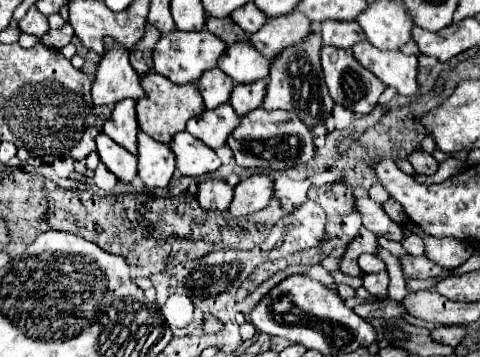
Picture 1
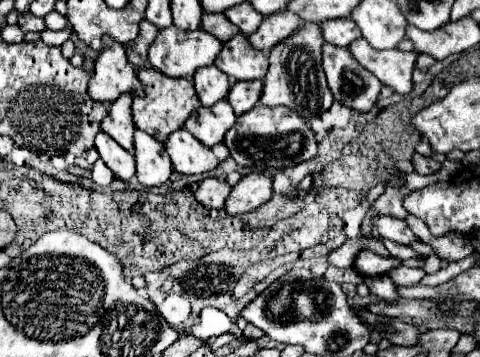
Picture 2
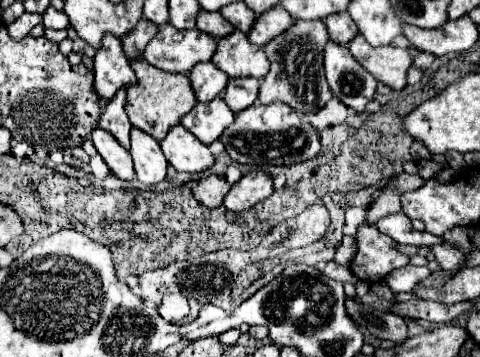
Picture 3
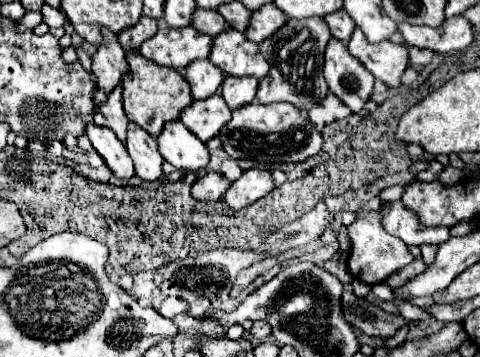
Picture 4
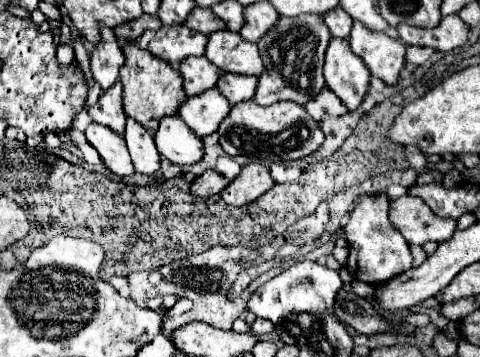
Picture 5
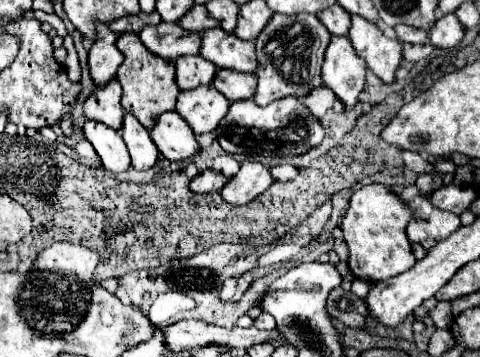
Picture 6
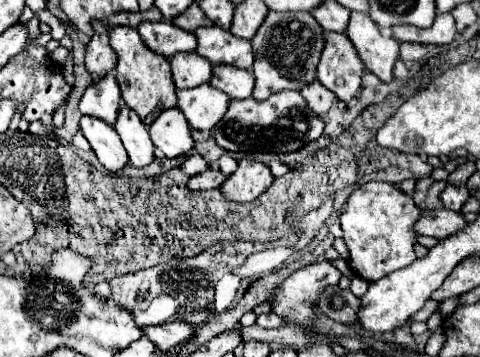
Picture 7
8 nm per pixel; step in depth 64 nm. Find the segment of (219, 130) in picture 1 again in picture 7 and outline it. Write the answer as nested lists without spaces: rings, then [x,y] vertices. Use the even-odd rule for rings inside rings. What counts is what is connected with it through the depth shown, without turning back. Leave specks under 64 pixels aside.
[[[202,84],[190,90],[176,90],[178,108],[196,130],[212,130],[216,122],[224,116],[230,98],[224,92],[212,88],[210,84]]]

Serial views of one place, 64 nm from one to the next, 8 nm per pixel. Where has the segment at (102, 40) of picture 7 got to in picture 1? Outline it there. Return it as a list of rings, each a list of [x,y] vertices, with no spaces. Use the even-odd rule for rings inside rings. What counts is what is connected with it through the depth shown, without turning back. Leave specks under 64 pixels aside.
[[[112,46],[104,52],[92,82],[94,104],[116,104],[122,98],[142,98],[140,76],[128,62],[128,50]]]

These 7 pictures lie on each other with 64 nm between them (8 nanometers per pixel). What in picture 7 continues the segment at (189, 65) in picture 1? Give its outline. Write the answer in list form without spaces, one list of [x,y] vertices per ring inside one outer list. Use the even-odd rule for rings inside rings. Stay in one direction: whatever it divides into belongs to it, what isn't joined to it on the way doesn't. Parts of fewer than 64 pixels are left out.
[[[168,20],[162,22],[144,22],[138,28],[144,44],[160,54],[160,56],[174,56],[176,52],[194,52],[196,50],[196,38],[192,32],[180,30]]]

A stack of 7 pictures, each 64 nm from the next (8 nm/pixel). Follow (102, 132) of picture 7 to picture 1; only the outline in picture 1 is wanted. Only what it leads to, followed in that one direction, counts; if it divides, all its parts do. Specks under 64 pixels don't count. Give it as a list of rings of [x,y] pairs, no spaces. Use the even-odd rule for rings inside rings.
[[[100,132],[100,136],[96,136],[96,150],[100,160],[106,164],[106,168],[116,174],[116,178],[120,182],[132,182],[136,176],[136,156],[130,154],[128,150],[120,148],[120,144],[116,144],[114,140],[108,140],[108,136],[104,136]]]

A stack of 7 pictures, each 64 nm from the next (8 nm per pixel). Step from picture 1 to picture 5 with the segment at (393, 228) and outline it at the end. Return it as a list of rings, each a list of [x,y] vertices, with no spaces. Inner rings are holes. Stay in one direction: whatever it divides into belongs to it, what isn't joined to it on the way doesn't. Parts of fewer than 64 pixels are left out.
[[[418,196],[392,200],[392,224],[402,232],[408,244],[422,246],[428,240],[444,242],[456,232],[456,220],[436,216]]]

